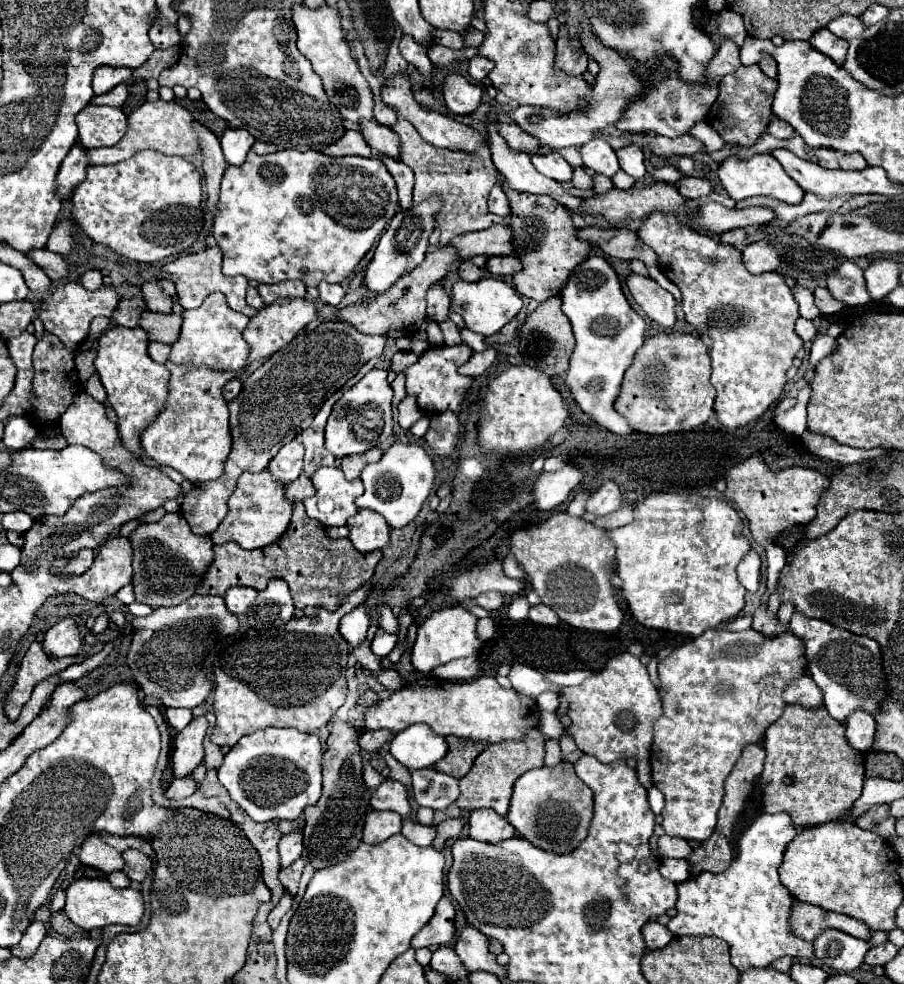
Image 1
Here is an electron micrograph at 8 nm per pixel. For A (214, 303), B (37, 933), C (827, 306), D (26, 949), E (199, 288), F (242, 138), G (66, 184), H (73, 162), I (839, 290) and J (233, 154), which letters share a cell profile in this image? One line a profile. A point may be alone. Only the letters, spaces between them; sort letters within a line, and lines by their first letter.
A
B D
C
E
F J
G H
I

